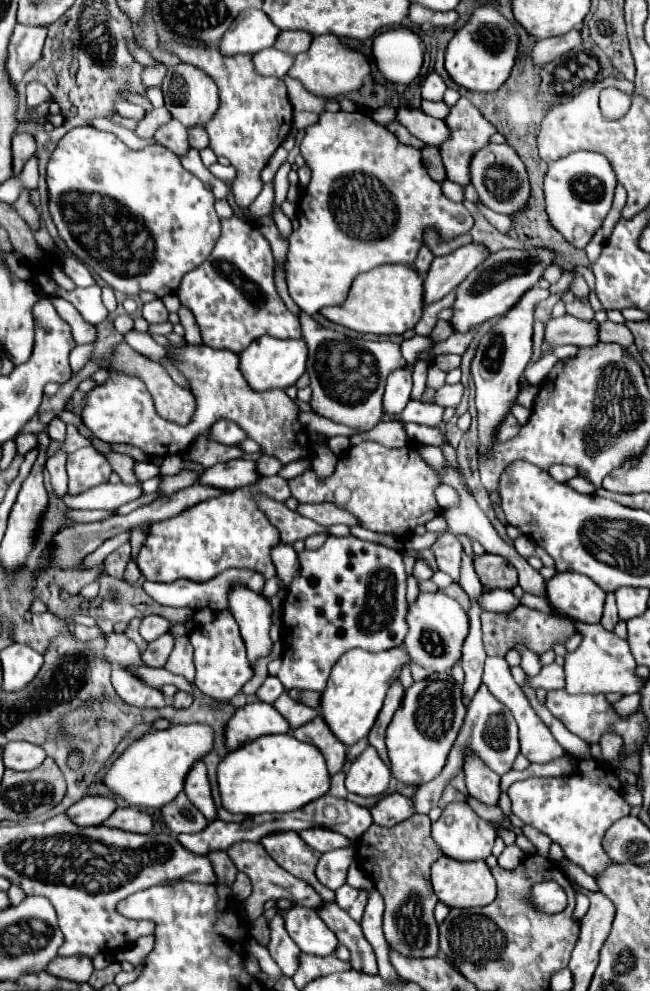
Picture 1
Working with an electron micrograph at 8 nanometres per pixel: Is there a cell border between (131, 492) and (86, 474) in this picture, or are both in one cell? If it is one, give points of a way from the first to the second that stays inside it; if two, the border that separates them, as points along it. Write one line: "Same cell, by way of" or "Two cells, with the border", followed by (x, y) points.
Two cells, with the border (68, 494), (71, 494), (72, 496), (79, 496), (81, 493), (87, 492), (89, 489), (98, 487), (103, 483), (110, 483)

